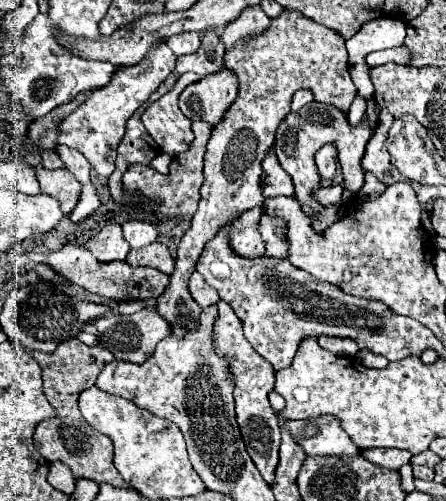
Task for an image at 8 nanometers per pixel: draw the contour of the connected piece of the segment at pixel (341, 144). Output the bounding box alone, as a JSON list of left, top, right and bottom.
[274,102,370,232]

